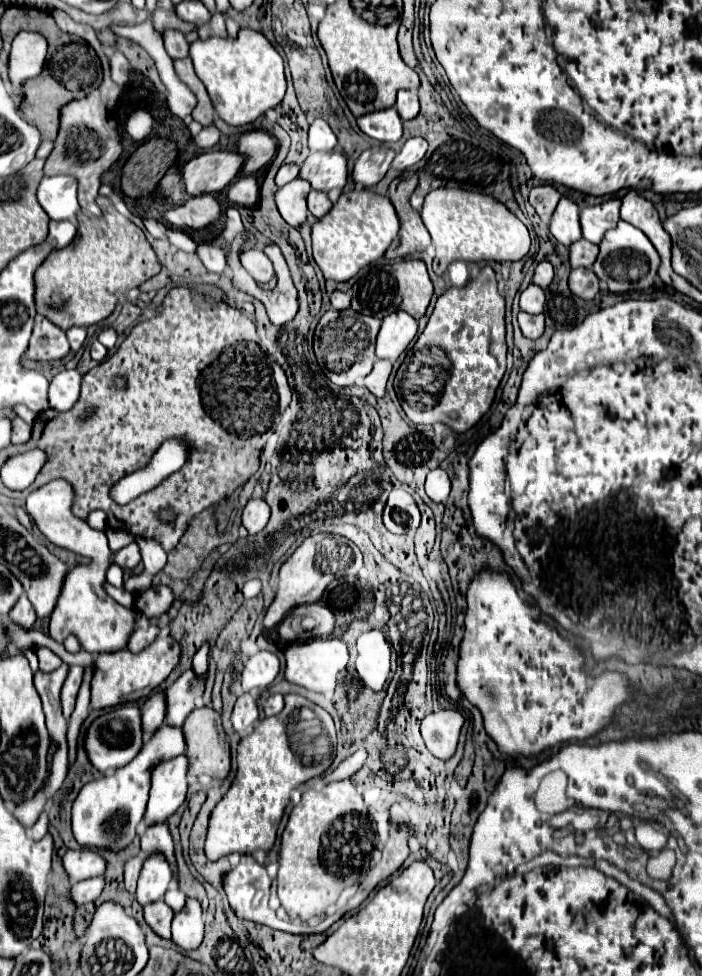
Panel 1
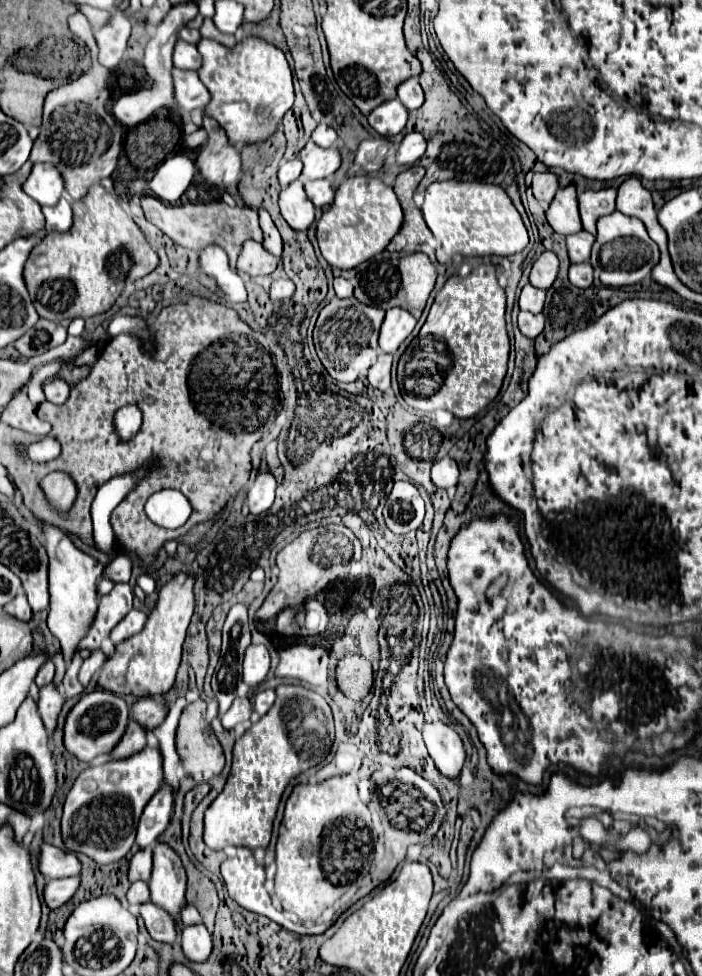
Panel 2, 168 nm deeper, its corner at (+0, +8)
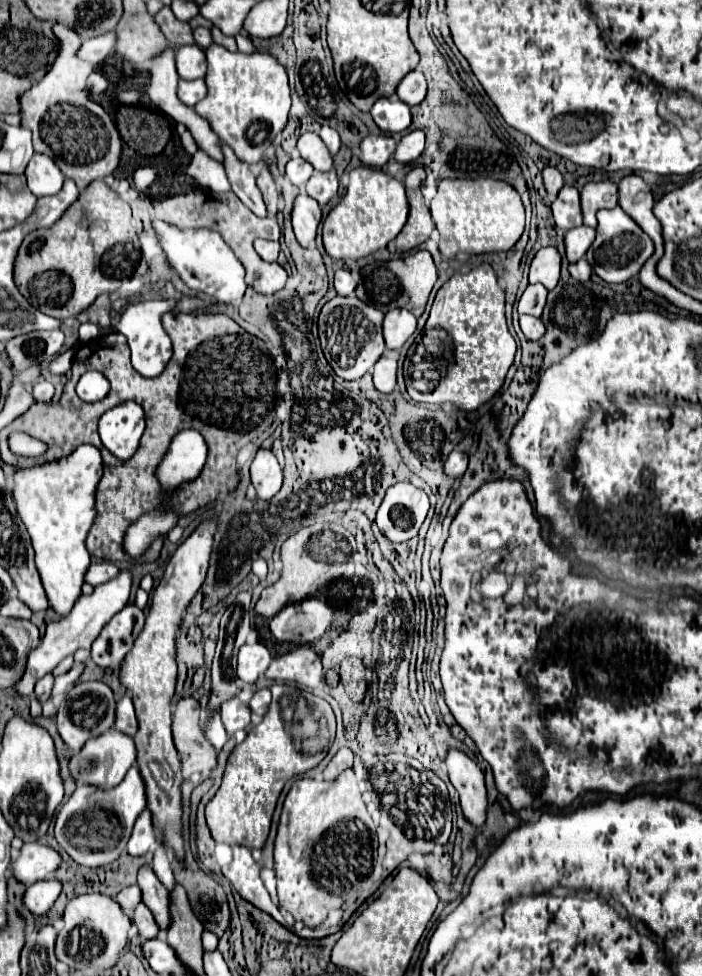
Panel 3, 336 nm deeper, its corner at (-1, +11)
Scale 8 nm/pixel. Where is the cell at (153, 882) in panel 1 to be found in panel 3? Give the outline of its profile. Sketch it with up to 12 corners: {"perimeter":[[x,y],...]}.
{"perimeter":[[138,885],[126,887],[116,901],[126,913],[132,913],[142,901]]}

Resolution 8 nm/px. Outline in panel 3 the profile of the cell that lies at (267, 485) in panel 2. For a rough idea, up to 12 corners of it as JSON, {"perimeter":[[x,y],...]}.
{"perimeter":[[272,451],[256,453],[250,473],[258,499],[282,487],[282,467]]}

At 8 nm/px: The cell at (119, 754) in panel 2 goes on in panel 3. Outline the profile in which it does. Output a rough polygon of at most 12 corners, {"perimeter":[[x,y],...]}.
{"perimeter":[[110,729],[70,759],[76,783],[110,789],[136,761],[134,739]]}

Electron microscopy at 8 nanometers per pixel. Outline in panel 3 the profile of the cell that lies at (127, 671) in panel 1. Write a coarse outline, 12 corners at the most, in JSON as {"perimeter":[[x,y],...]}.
{"perimeter":[[214,525],[176,549],[120,683],[148,809],[182,857],[170,701],[176,637],[206,577]]}

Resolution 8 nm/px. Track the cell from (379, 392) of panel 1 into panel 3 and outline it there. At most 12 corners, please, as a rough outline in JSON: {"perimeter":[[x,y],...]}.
{"perimeter":[[388,349],[374,365],[374,385],[392,393],[400,349]]}

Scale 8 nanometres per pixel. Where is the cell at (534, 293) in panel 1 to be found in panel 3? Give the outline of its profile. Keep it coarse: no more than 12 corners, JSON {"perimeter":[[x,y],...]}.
{"perimeter":[[528,285],[518,313],[540,317],[546,303],[544,285]]}

